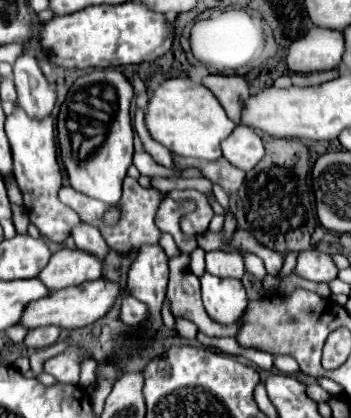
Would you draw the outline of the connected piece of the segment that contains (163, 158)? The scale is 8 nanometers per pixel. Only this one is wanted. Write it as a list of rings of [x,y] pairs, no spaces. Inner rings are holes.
[[[136,111],[136,119],[134,119],[134,125],[136,125],[136,131],[146,147],[146,151],[154,157],[156,163],[164,165],[164,167],[174,167],[174,153],[170,153],[168,149],[164,149],[162,145],[158,145],[150,135],[148,135],[148,129],[144,125],[144,111]]]

